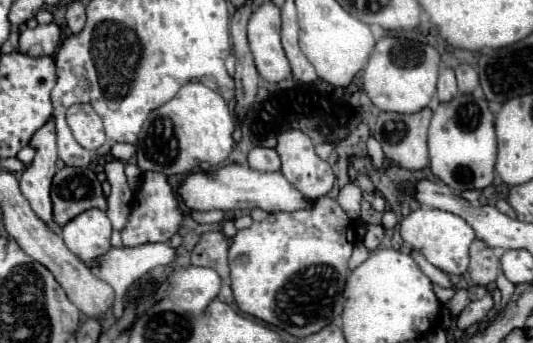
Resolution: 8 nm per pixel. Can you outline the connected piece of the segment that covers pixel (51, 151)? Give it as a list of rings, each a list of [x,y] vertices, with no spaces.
[[[49,119],[31,139],[31,147],[37,149],[33,163],[21,175],[21,193],[29,201],[35,215],[47,223],[55,233],[61,233],[59,225],[53,221],[51,209],[51,177],[55,175],[57,145],[55,145],[55,123]]]

